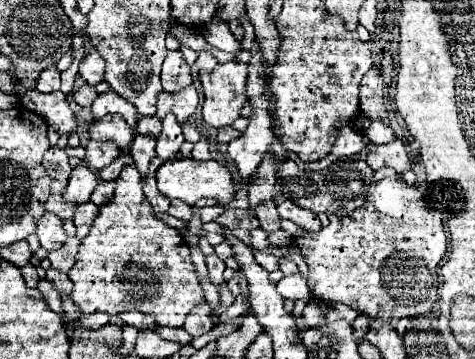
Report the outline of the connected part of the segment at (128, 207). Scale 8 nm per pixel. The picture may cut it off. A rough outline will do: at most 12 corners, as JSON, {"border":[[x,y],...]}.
{"border":[[127,165],[67,275],[83,315],[183,327],[189,245]]}

